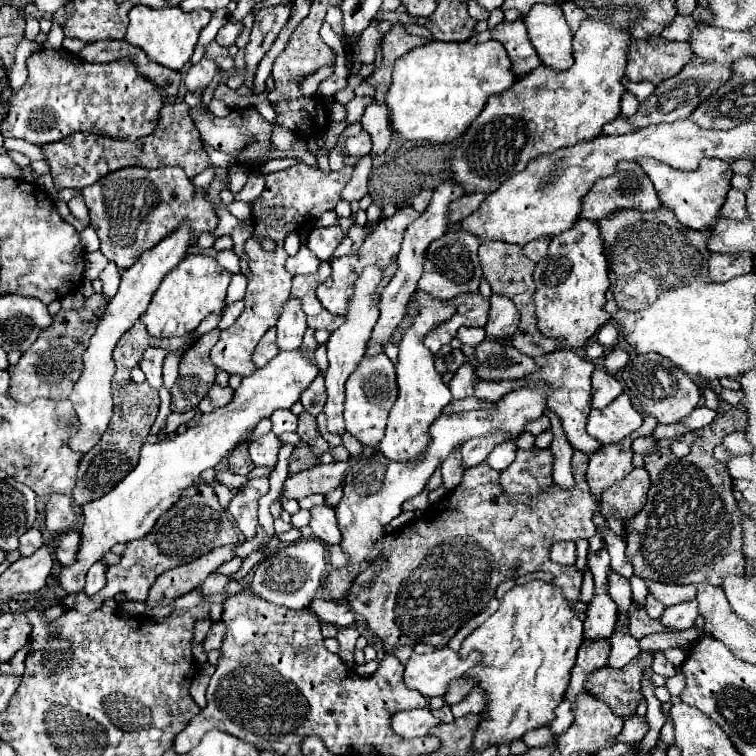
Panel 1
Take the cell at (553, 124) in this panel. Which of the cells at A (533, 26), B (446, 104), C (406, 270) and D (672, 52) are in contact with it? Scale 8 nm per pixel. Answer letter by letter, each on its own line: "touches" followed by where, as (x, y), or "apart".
A: touches (573, 59)
B: touches (485, 104)
C: touches (457, 182)
D: touches (626, 59)

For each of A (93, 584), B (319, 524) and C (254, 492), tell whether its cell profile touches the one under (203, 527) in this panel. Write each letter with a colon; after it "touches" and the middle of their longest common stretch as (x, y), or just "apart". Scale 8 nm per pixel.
A: touches (105, 579)
B: apart
C: touches (231, 517)

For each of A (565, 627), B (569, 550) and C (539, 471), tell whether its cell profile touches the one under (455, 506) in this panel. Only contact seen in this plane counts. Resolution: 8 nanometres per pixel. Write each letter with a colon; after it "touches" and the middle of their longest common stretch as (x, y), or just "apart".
A: touches (560, 588)
B: touches (557, 562)
C: touches (520, 495)

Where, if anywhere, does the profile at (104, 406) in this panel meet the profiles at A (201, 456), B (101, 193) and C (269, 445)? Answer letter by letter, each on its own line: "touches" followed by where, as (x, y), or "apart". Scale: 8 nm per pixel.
A: apart
B: touches (163, 239)
C: apart

